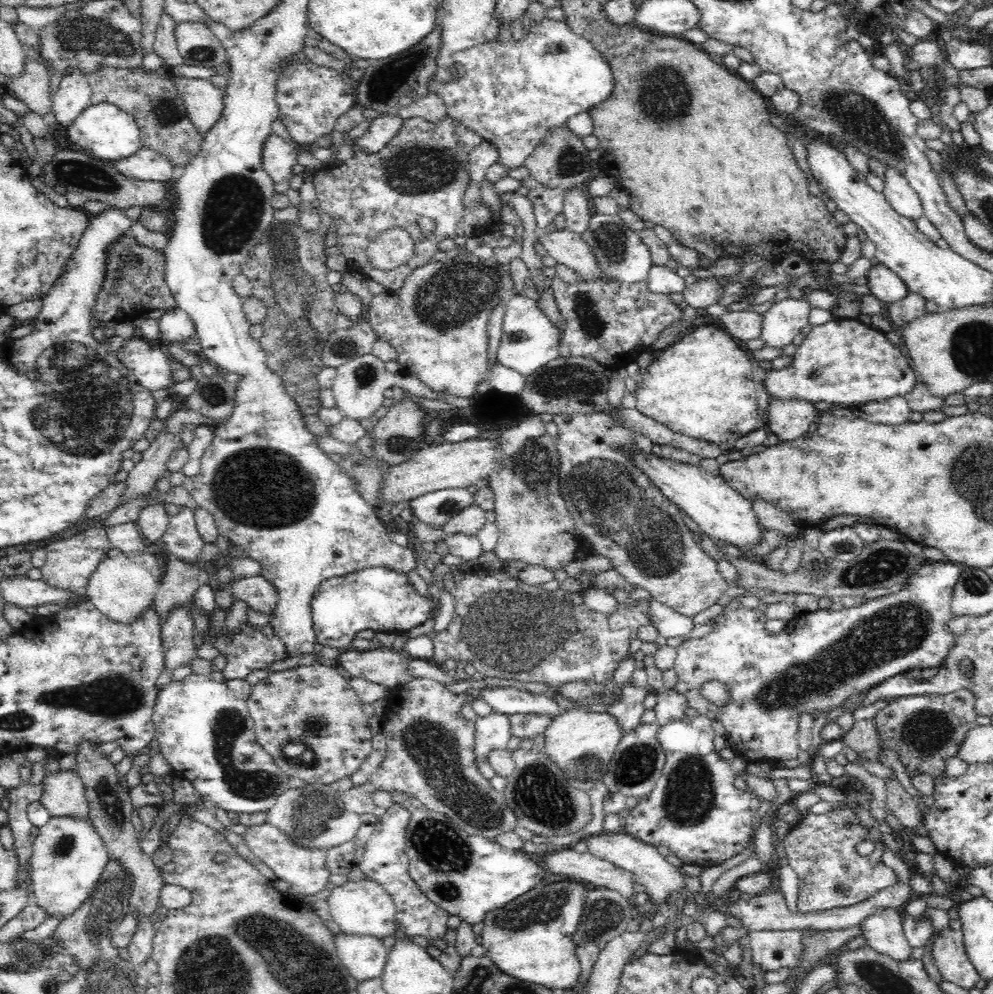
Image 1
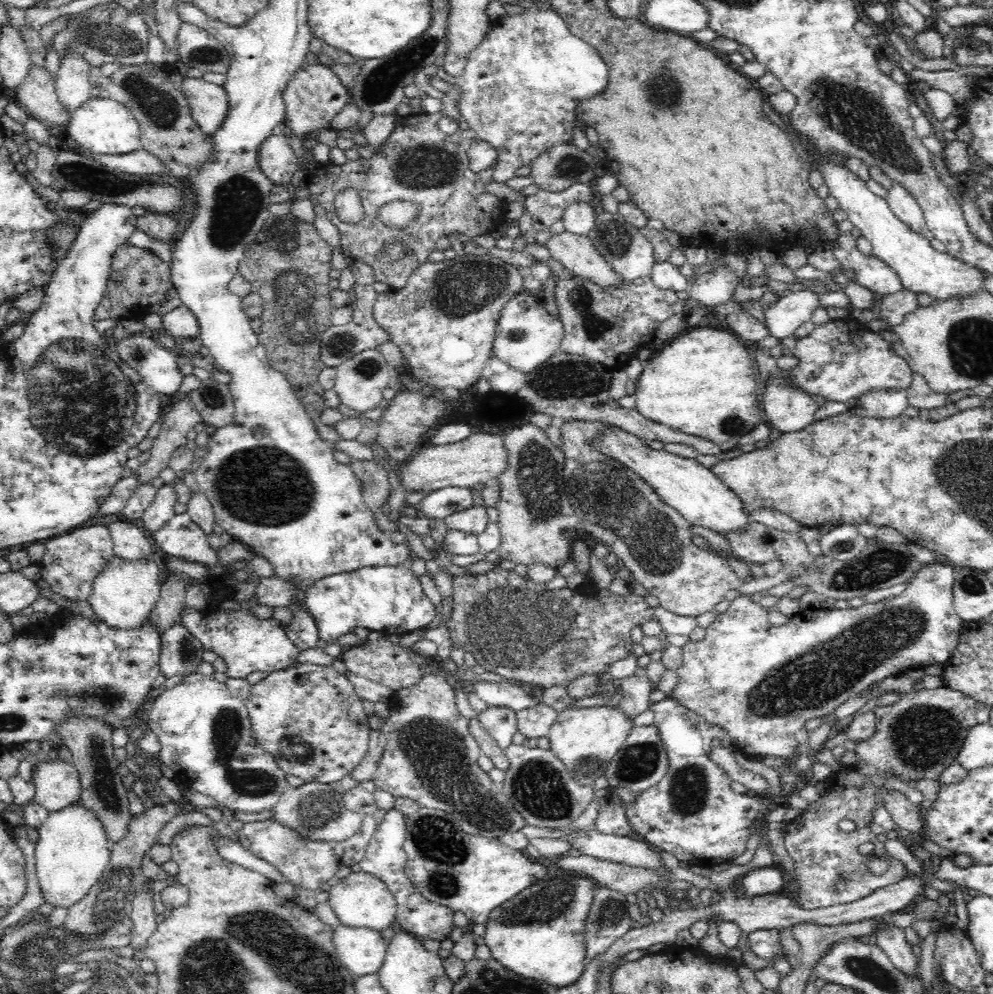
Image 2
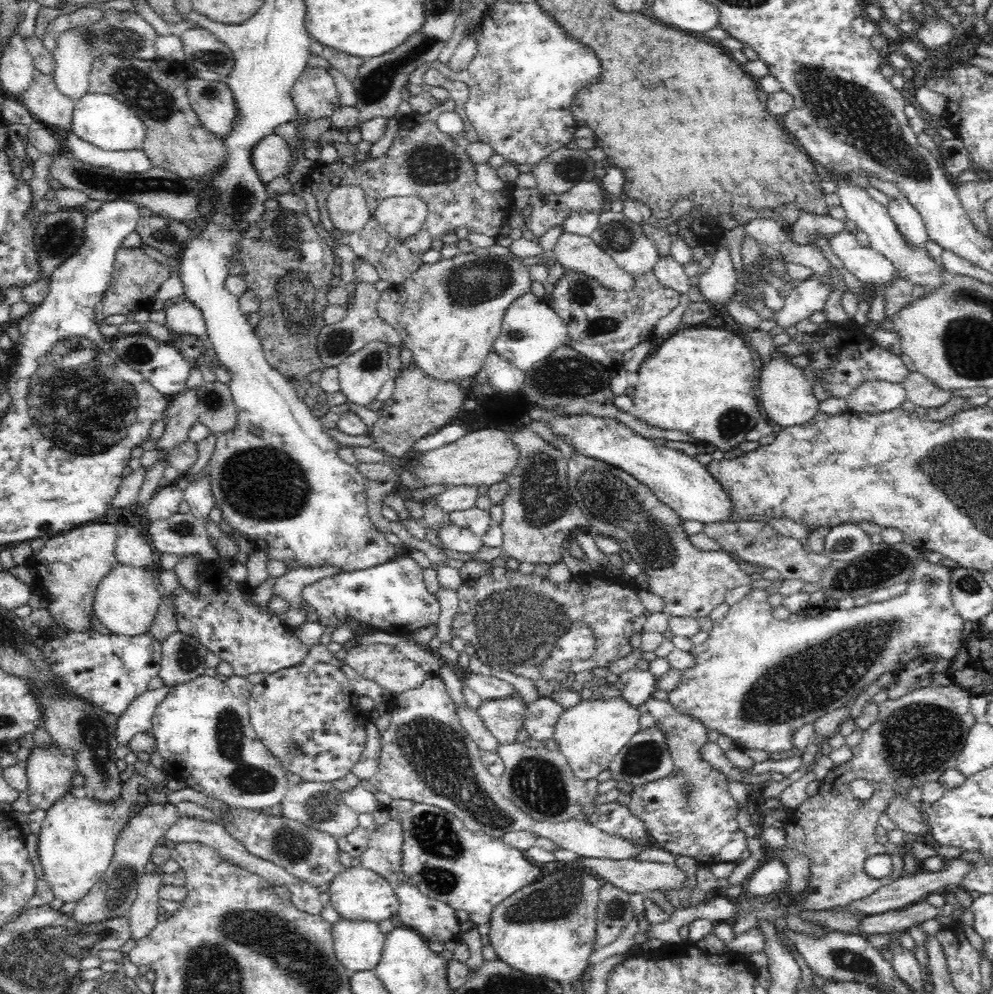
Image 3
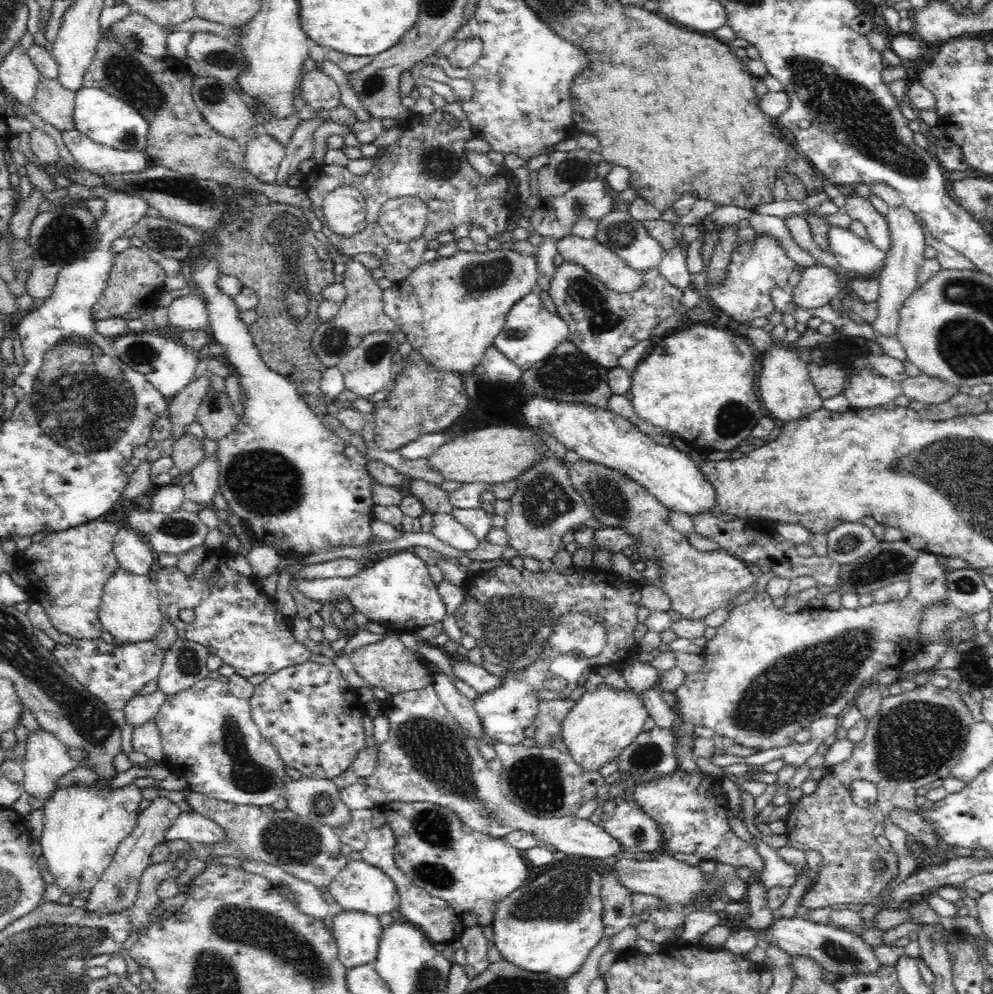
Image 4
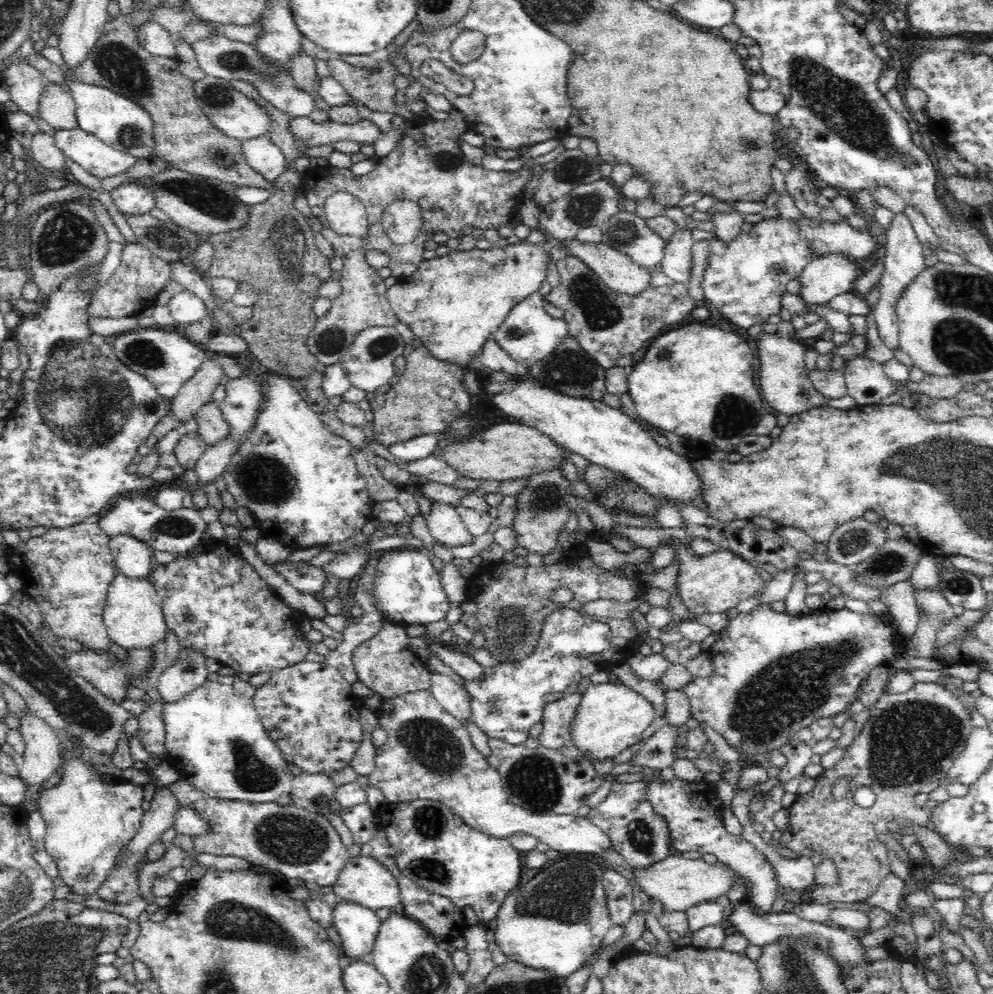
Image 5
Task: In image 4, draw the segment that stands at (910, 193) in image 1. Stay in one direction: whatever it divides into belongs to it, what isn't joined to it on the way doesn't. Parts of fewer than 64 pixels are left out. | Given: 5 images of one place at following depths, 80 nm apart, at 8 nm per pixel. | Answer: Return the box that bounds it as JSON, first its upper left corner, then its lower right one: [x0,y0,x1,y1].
[871,206,927,336]

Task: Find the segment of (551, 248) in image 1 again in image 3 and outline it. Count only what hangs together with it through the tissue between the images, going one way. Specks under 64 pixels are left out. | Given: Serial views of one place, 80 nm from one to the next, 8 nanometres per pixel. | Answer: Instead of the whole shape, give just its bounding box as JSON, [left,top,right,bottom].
[553,231,636,292]

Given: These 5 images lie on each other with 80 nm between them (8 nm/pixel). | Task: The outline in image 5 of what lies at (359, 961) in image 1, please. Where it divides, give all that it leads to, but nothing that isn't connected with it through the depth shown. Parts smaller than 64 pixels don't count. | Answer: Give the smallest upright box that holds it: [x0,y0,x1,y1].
[333,901,381,966]

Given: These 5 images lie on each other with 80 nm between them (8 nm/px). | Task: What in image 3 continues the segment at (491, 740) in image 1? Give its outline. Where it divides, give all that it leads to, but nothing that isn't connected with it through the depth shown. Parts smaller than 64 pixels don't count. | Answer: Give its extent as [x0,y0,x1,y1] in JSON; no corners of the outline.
[477,697,528,745]

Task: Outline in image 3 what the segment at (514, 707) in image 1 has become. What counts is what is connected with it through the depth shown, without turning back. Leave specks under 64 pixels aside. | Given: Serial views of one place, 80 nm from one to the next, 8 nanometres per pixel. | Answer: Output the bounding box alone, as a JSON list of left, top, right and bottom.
[458,669,521,701]

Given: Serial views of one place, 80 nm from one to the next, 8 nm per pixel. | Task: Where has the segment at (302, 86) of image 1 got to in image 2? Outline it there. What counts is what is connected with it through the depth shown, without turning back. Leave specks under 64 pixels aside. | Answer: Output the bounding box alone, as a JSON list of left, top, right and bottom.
[282,63,350,139]

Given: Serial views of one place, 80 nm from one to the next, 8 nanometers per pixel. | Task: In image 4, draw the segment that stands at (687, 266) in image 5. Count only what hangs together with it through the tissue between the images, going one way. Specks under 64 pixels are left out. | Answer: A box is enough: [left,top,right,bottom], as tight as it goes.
[658,239,691,291]

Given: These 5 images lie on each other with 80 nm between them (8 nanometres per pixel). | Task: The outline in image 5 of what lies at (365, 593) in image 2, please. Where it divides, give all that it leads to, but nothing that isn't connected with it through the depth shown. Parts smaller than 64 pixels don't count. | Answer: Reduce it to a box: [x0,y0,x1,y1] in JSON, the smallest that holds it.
[273,547,451,628]

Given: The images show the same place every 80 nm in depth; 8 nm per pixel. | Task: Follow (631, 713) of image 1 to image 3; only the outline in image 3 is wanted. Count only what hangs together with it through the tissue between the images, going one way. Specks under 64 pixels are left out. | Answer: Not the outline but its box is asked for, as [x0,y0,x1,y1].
[619,670,657,709]

